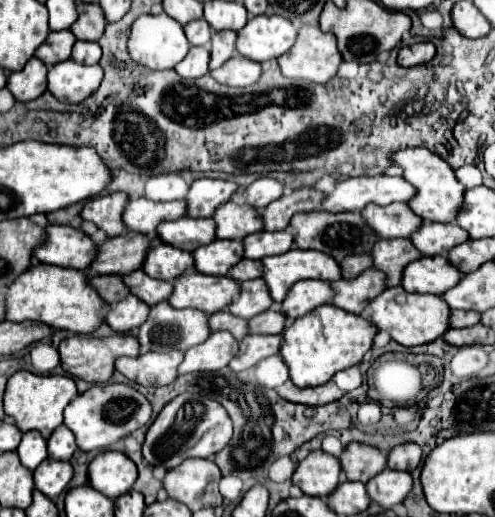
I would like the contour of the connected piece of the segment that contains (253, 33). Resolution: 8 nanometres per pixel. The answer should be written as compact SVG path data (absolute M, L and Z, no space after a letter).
M254 16L238 32L236 50L254 62L266 62L286 54L292 48L296 34L292 22L282 16Z

